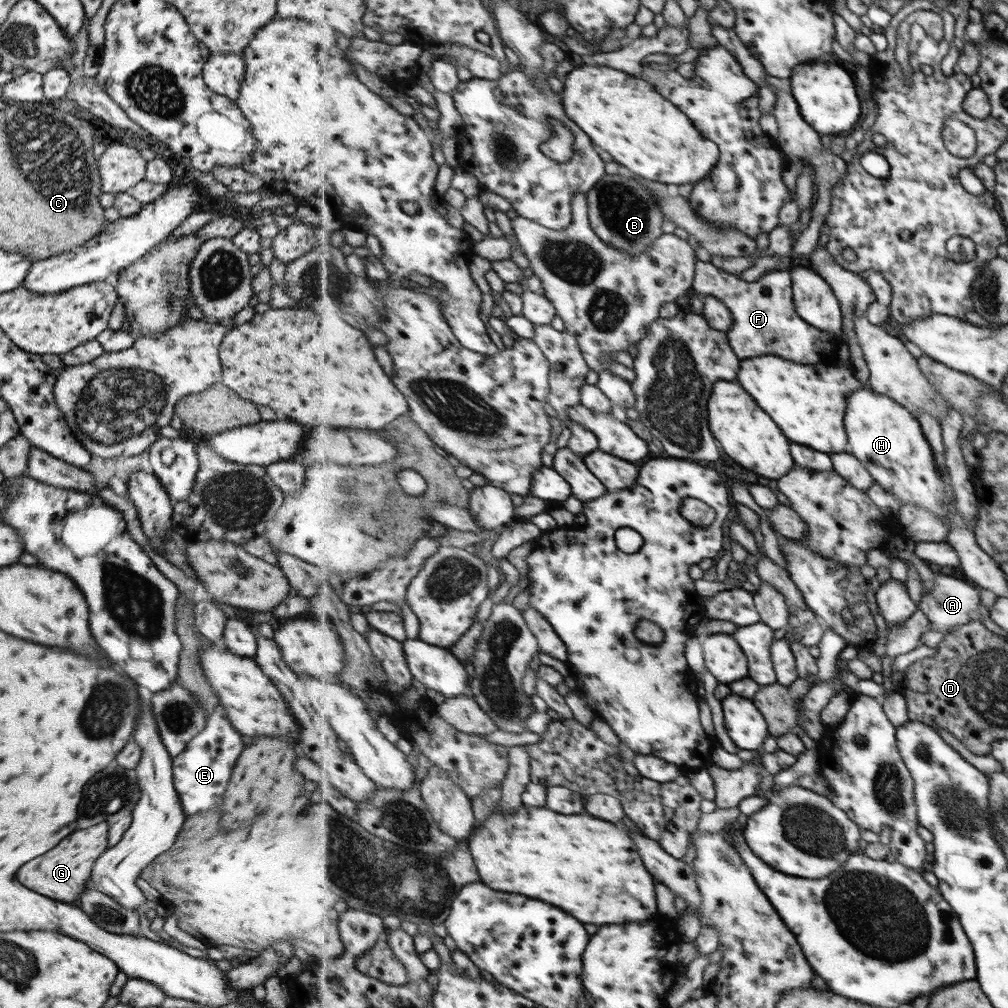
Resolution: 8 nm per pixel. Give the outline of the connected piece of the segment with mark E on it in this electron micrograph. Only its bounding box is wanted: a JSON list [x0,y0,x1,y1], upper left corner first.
[171,702,243,816]

